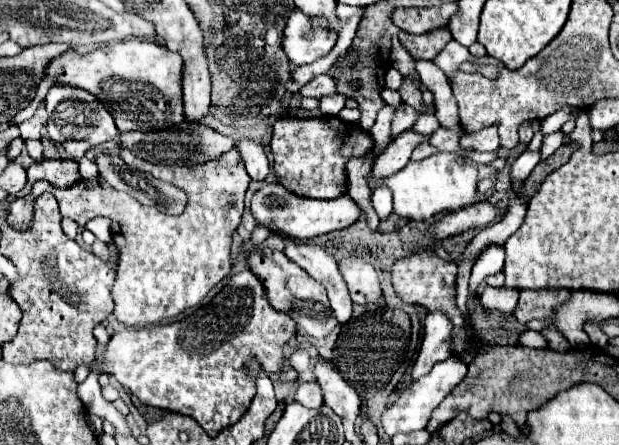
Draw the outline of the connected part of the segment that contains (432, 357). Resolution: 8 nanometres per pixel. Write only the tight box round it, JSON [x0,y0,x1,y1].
[413,312,453,378]

